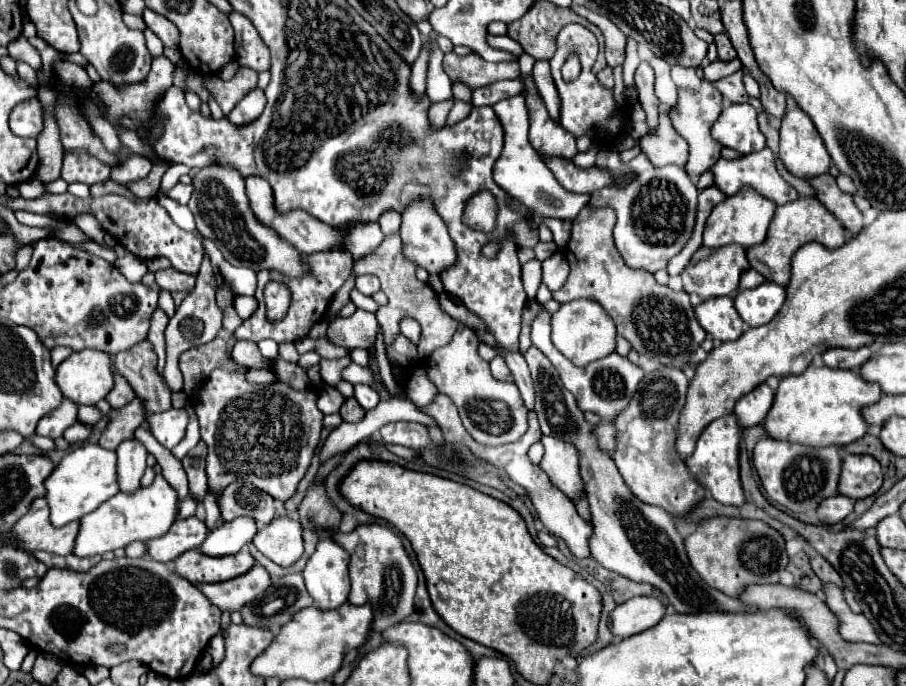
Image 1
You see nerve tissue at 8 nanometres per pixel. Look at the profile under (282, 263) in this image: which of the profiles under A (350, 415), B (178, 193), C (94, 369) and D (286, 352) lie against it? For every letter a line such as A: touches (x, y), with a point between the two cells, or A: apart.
A: apart
B: touches (191, 193)
C: apart
D: apart

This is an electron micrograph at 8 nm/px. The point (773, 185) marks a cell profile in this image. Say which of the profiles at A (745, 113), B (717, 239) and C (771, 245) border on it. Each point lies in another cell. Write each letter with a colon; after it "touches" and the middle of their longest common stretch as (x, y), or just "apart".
A: touches (753, 151)
B: touches (757, 192)
C: touches (789, 202)

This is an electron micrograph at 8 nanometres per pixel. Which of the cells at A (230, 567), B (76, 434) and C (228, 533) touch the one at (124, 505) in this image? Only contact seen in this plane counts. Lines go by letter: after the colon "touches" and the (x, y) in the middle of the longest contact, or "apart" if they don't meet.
A: apart
B: apart
C: apart

